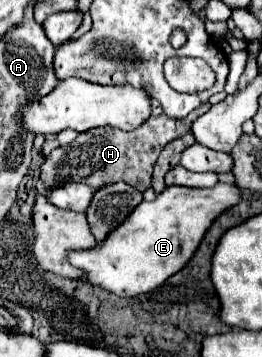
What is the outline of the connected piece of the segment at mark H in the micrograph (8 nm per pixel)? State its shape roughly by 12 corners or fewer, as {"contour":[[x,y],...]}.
{"contour":[[151,116],[131,132],[81,132],[41,164],[47,186],[95,190],[125,180],[151,186],[165,144],[187,134],[185,118]]}

